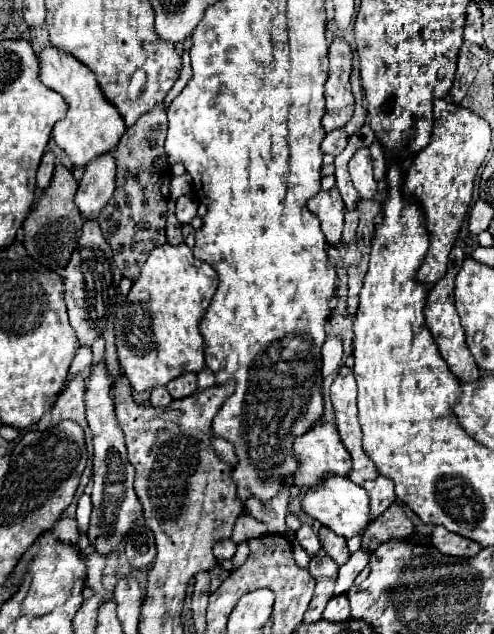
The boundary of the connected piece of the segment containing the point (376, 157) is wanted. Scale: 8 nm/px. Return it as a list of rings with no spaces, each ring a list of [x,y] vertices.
[[[374,142],[368,148],[368,152],[370,152],[370,158],[372,158],[372,166],[374,166],[374,178],[382,180],[384,174],[386,174],[386,154],[384,154],[384,148],[378,142]]]

